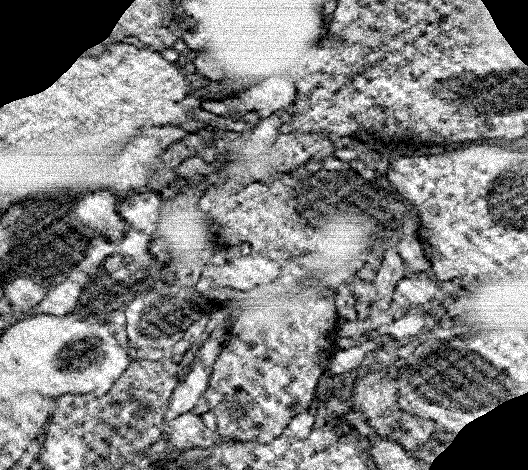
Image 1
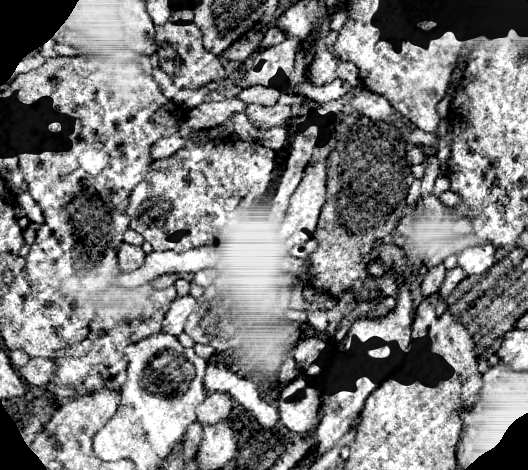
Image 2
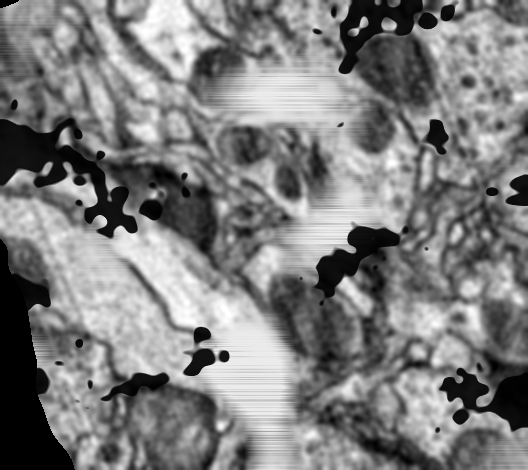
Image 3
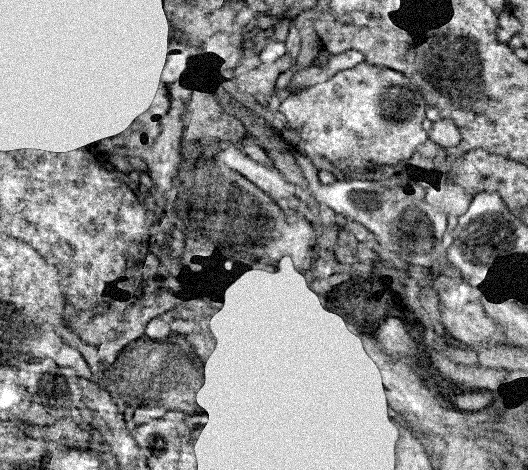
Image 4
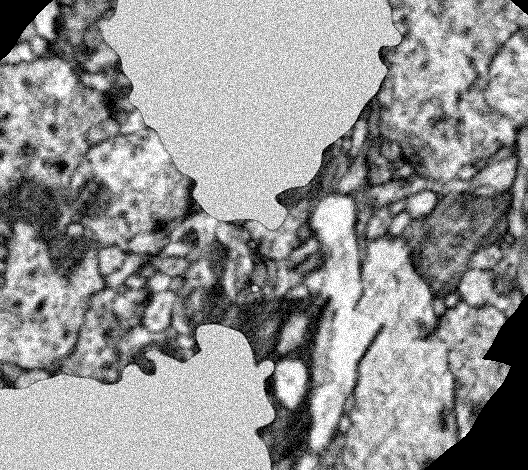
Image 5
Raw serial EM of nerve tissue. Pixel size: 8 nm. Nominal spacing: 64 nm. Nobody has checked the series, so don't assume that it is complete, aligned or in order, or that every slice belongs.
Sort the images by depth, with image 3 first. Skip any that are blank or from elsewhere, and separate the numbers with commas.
3, 4, 5, 2, 1

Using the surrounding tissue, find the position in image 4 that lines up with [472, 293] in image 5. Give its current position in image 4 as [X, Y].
[185, 429]

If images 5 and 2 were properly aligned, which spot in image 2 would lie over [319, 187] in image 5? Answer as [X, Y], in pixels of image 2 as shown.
[381, 227]

